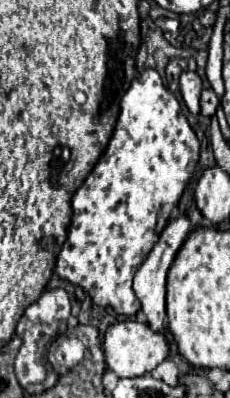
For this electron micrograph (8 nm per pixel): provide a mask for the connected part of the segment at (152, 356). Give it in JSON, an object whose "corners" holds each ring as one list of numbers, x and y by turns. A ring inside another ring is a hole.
{"corners":[[124,320,106,330,104,354,106,354,106,366,118,378,134,378,150,374,158,364,162,364,170,356,170,342,162,332,154,332,146,322]]}

